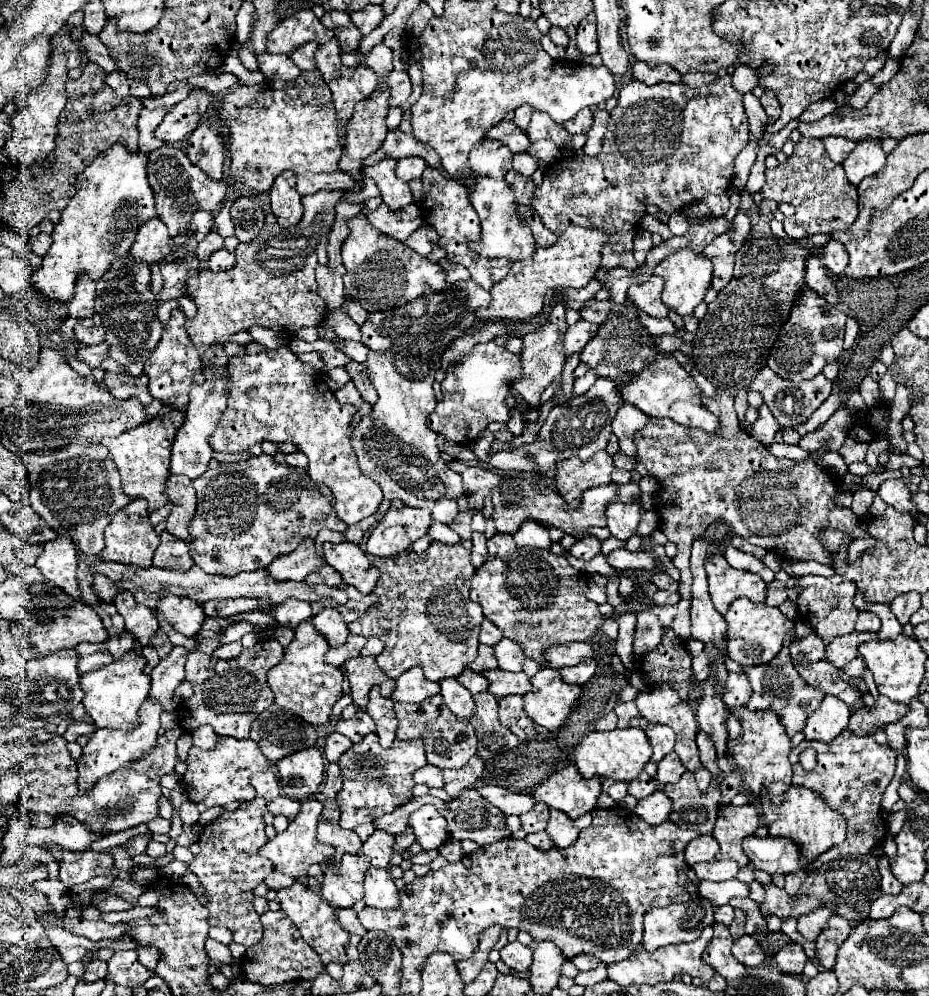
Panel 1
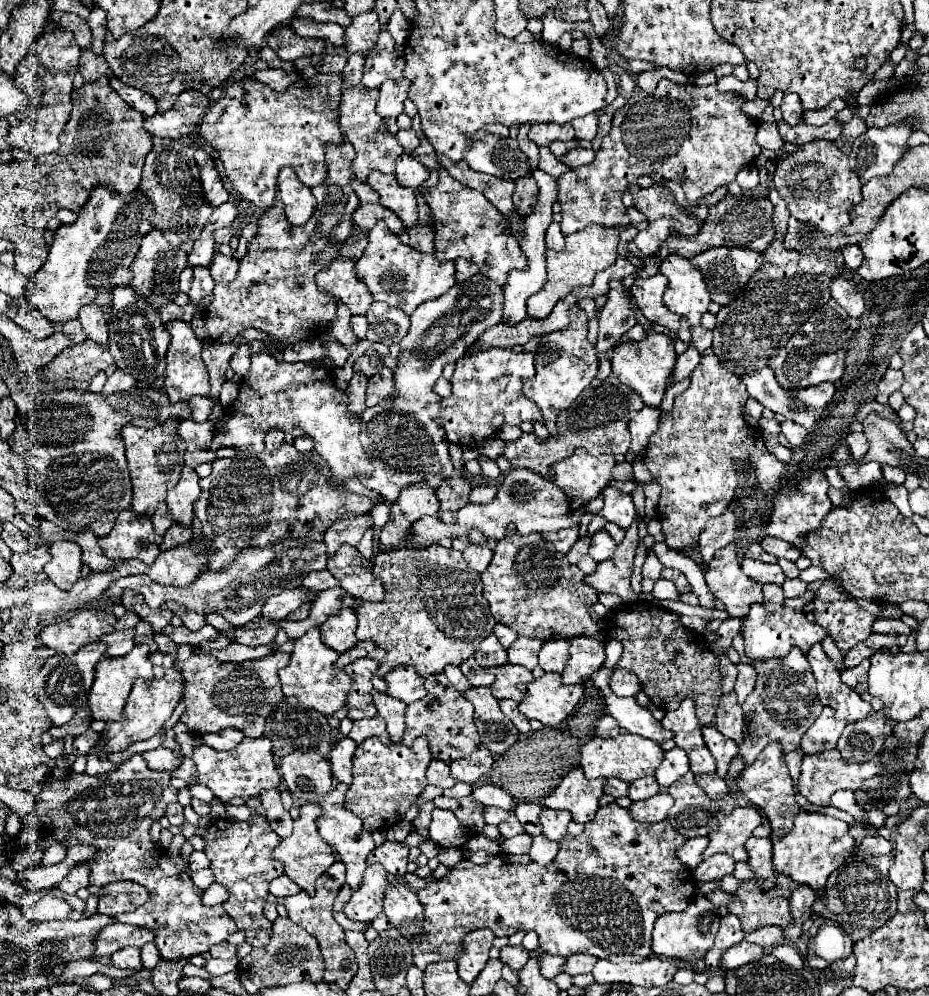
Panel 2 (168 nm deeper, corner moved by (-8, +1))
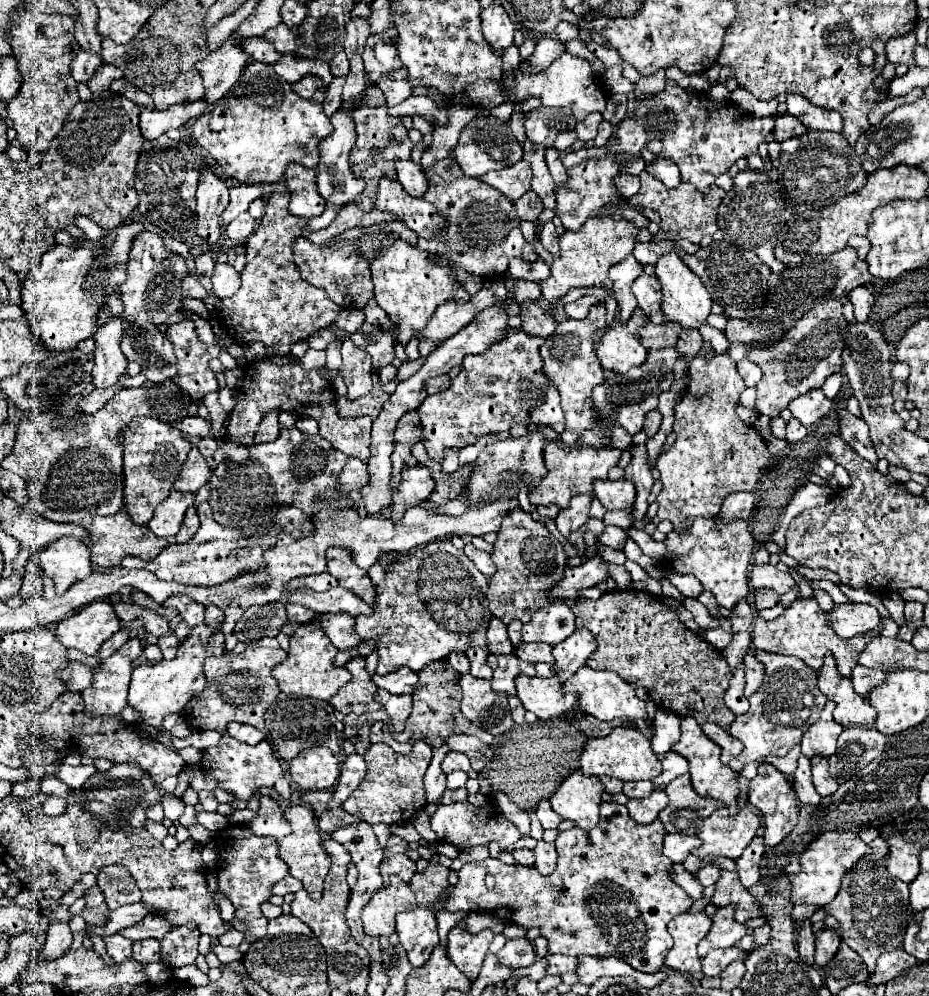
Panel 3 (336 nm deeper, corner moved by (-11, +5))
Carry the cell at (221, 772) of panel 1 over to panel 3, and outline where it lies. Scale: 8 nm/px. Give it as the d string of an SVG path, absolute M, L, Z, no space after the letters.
M222 735L220 745L208 747L202 751L202 769L204 773L212 775L218 781L218 787L232 793L234 797L248 801L252 797L258 797L262 787L274 787L276 779L282 777L282 767L278 759L274 757L274 751L268 741L262 741L258 745L246 745L242 741L236 741L228 735Z

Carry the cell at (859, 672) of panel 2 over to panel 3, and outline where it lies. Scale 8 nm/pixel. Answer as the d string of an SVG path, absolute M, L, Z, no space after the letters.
M854 665L850 681L852 681L854 691L858 695L868 695L872 691L872 687L876 687L876 685L880 685L884 681L884 673L868 669L868 667L862 667L862 665Z

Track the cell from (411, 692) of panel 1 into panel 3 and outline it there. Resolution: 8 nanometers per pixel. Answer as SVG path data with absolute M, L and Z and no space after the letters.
M400 667L398 671L392 671L388 675L372 675L372 681L380 687L386 689L390 693L398 693L398 695L412 695L416 691L418 685L418 673Z

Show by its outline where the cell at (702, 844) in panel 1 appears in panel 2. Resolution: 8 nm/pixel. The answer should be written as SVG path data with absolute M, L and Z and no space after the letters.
M707 837L687 839L685 845L681 845L681 847L675 851L675 855L677 855L677 859L679 859L687 869L695 869L695 867L703 861L703 851L707 849L707 843L709 843Z

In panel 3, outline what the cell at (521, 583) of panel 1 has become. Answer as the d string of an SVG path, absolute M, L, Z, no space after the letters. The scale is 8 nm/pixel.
M520 507L510 511L502 521L498 539L494 543L492 559L496 563L496 573L488 581L488 601L490 611L506 625L512 621L528 623L534 611L550 603L562 603L564 599L550 599L548 591L558 583L568 569L568 555L562 549L562 543L544 527L542 521L534 521L530 513Z

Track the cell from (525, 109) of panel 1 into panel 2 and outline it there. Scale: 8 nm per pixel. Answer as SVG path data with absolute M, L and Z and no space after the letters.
M521 125L521 127L519 127L517 141L519 141L521 151L523 151L525 157L527 157L527 163L529 163L529 175L531 175L531 173L537 169L537 163L539 163L539 147L527 137L527 131L529 131L529 125Z

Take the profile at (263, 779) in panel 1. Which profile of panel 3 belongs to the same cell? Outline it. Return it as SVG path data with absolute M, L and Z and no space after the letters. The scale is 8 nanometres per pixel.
M260 797L260 811L258 817L248 823L256 835L276 837L282 839L290 835L290 823L286 823L284 809L280 807L280 801L274 797Z

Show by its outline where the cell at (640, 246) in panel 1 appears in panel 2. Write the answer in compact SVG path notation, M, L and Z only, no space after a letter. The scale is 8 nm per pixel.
M659 185L647 187L647 189L639 189L637 193L633 193L633 207L639 209L639 211L647 217L647 221L649 221L649 227L635 237L635 245L639 247L639 251L641 251L643 255L653 255L653 253L657 253L657 251L661 249L661 245L665 243L665 239L667 239L669 235L673 235L673 233L697 235L697 233L701 231L703 221L697 219L697 217L693 217L693 215L687 213L687 211L681 211L675 203L677 203L677 201L675 201L673 193L671 193L669 189L665 189L665 187L659 187Z

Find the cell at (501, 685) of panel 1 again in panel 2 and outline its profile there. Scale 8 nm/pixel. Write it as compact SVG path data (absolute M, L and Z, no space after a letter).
M505 663L505 665L499 665L499 667L491 667L487 671L491 671L497 677L495 683L491 685L491 691L493 691L493 695L497 699L521 701L523 693L517 689L517 685L533 681L533 675L531 675L529 669L519 667L519 665L511 665L511 663Z

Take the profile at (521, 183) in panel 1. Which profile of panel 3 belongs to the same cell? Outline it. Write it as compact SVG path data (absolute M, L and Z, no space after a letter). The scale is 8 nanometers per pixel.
M528 191L526 195L522 195L522 197L514 203L514 207L516 207L516 215L518 215L520 219L528 219L528 221L536 221L536 217L544 211L542 201L540 201L540 197L538 197L534 191Z

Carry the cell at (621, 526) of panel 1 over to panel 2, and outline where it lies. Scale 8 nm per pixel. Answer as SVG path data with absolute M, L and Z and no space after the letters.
M605 487L603 489L603 509L601 515L605 515L607 521L617 523L621 529L627 529L633 523L635 517L635 505L629 493L617 491L613 487Z

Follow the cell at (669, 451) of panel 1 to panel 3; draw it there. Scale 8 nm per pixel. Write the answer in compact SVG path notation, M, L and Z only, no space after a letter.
M704 343L698 355L690 361L686 395L676 403L676 433L674 445L658 457L662 491L658 495L658 519L668 519L674 531L690 527L692 519L712 519L720 511L726 495L736 491L754 491L760 477L772 465L772 453L758 431L736 415L736 403L746 389L736 371L730 353L714 353L710 343Z

